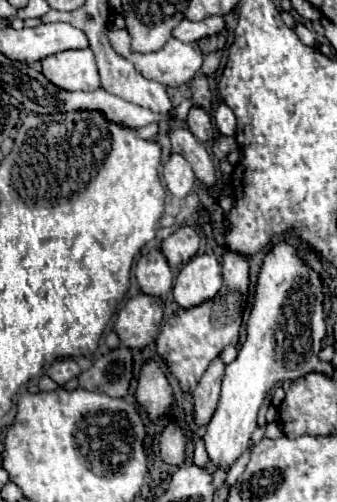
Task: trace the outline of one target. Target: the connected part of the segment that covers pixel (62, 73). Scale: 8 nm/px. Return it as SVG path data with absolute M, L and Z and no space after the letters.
M64 50L50 54L42 60L42 74L64 90L96 90L100 76L96 70L94 54L86 50Z

